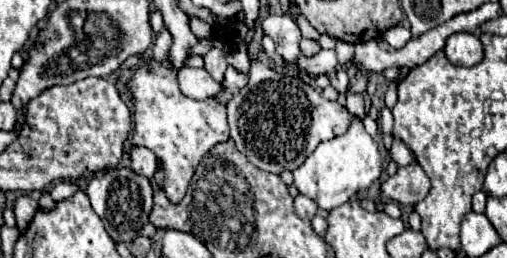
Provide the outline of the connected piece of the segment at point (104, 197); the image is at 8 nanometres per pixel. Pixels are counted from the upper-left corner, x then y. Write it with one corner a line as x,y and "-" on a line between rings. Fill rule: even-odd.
113,168
101,176
95,176
87,184
87,196
91,198
91,206
97,216
103,220
107,234
115,242
133,242
141,228
149,222
149,214
153,208
153,188
151,180
135,174
131,168

